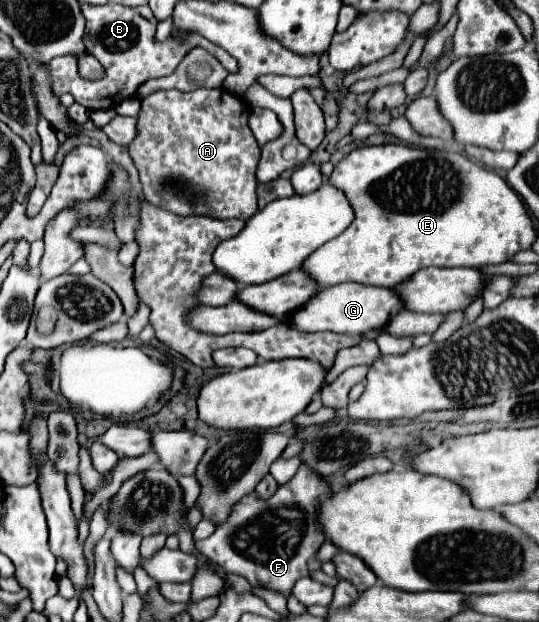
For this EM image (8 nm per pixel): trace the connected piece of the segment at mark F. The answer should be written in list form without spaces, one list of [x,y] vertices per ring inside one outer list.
[[[300,466],[296,476],[288,484],[278,486],[276,494],[268,502],[256,500],[256,494],[244,496],[244,500],[232,510],[226,524],[218,526],[210,538],[196,542],[196,548],[208,560],[212,560],[216,566],[224,568],[226,572],[240,574],[240,576],[248,578],[248,582],[256,588],[272,588],[274,592],[280,592],[282,596],[288,598],[294,582],[308,576],[306,564],[318,552],[320,544],[324,542],[324,536],[316,528],[316,504],[318,504],[318,498],[322,498],[328,492],[330,492],[330,488],[320,476],[316,476],[308,466]]]

